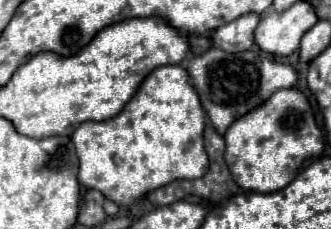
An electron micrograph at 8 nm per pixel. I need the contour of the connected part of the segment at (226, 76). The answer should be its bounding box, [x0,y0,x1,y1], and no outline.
[186,45,298,135]

